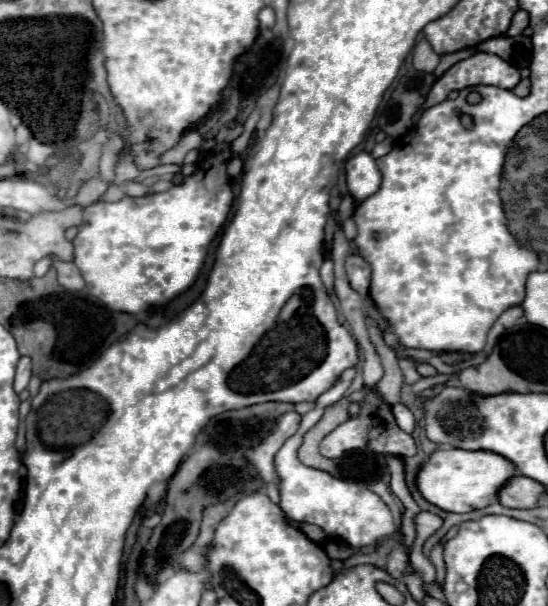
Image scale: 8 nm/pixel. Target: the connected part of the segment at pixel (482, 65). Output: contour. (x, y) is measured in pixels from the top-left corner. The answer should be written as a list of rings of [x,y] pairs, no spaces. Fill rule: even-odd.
[[[476,52],[474,56],[454,64],[446,74],[442,74],[436,84],[432,86],[426,104],[418,110],[416,116],[420,116],[426,108],[446,100],[448,92],[462,90],[476,84],[492,84],[498,88],[512,90],[520,82],[520,72],[512,64],[504,62],[496,54],[488,52]]]

